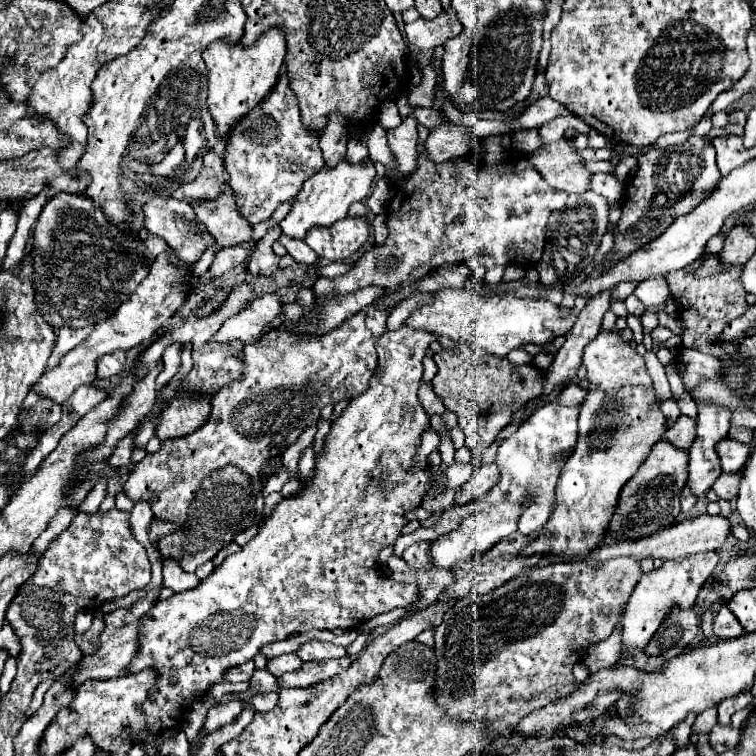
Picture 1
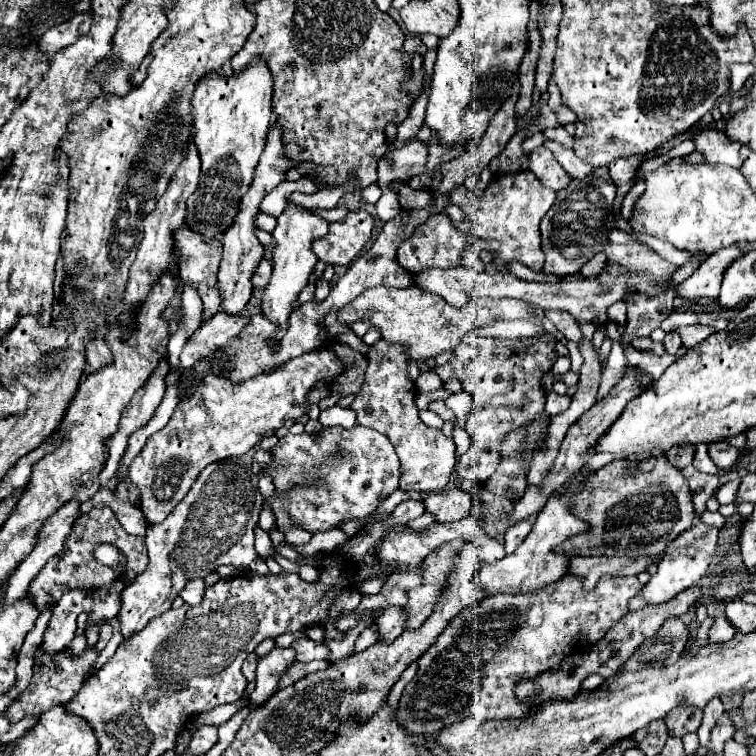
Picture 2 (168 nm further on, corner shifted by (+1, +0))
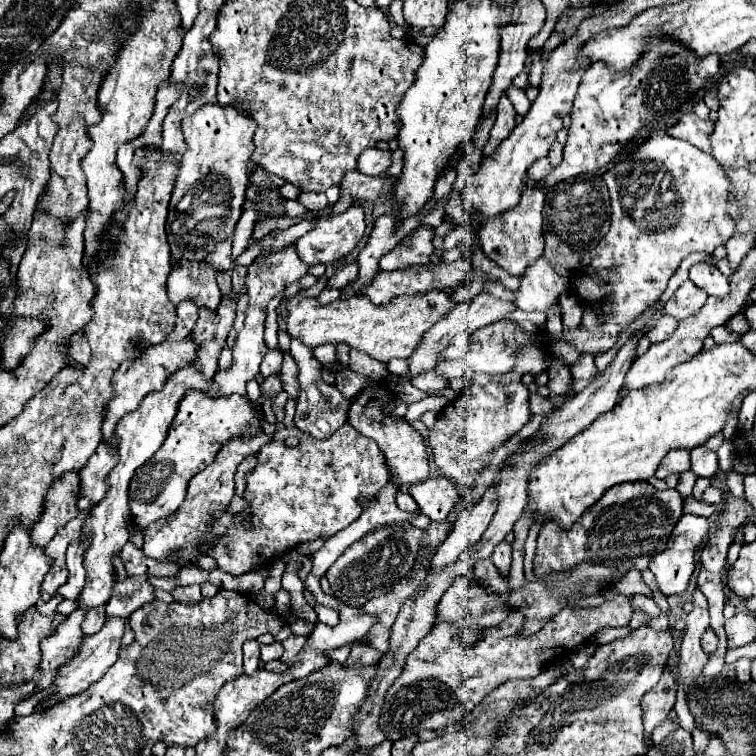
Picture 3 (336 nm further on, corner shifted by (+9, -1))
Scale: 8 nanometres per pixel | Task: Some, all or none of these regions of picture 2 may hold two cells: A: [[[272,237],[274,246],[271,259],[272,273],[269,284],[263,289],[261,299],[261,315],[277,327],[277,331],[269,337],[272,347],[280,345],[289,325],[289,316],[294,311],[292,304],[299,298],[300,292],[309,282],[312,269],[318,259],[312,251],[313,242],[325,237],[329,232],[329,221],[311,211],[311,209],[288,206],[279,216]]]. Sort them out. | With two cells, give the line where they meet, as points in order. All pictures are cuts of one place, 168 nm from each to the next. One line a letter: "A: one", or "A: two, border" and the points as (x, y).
A: one

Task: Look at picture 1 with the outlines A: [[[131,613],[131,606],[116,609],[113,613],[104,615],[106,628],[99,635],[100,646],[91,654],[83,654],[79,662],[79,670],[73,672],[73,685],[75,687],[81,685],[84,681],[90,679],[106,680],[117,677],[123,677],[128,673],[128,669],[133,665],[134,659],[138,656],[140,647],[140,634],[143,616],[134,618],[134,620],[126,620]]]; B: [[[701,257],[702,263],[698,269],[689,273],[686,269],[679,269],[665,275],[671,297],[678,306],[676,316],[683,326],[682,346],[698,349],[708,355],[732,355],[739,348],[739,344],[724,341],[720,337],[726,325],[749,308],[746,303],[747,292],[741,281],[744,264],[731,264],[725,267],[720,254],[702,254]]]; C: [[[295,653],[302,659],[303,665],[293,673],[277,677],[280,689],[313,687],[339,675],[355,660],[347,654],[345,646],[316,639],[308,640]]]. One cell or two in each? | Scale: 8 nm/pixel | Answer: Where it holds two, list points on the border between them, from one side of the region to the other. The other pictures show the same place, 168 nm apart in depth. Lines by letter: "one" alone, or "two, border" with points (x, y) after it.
A: one
B: one
C: two, border (346, 654), (340, 657), (303, 662)

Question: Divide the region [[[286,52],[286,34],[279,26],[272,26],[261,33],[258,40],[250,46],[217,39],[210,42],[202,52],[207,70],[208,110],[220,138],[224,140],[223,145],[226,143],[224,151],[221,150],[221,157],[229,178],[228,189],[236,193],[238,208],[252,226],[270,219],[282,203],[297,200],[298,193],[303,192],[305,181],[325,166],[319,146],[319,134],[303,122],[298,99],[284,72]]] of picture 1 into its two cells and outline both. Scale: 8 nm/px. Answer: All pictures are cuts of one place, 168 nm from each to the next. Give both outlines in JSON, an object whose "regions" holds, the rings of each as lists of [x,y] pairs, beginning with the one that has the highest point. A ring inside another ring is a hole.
{"regions":[[[[272,26],[261,33],[250,46],[241,45],[241,42],[229,42],[227,39],[217,39],[207,45],[202,52],[202,59],[207,70],[208,110],[220,138],[226,139],[230,128],[272,90],[278,76],[285,70],[286,52],[286,34],[279,26]]],[[[285,72],[278,76],[266,97],[230,128],[225,143],[221,157],[229,178],[228,189],[236,193],[238,208],[252,226],[270,219],[282,203],[297,200],[305,181],[325,166],[319,134],[303,122]]]]}

